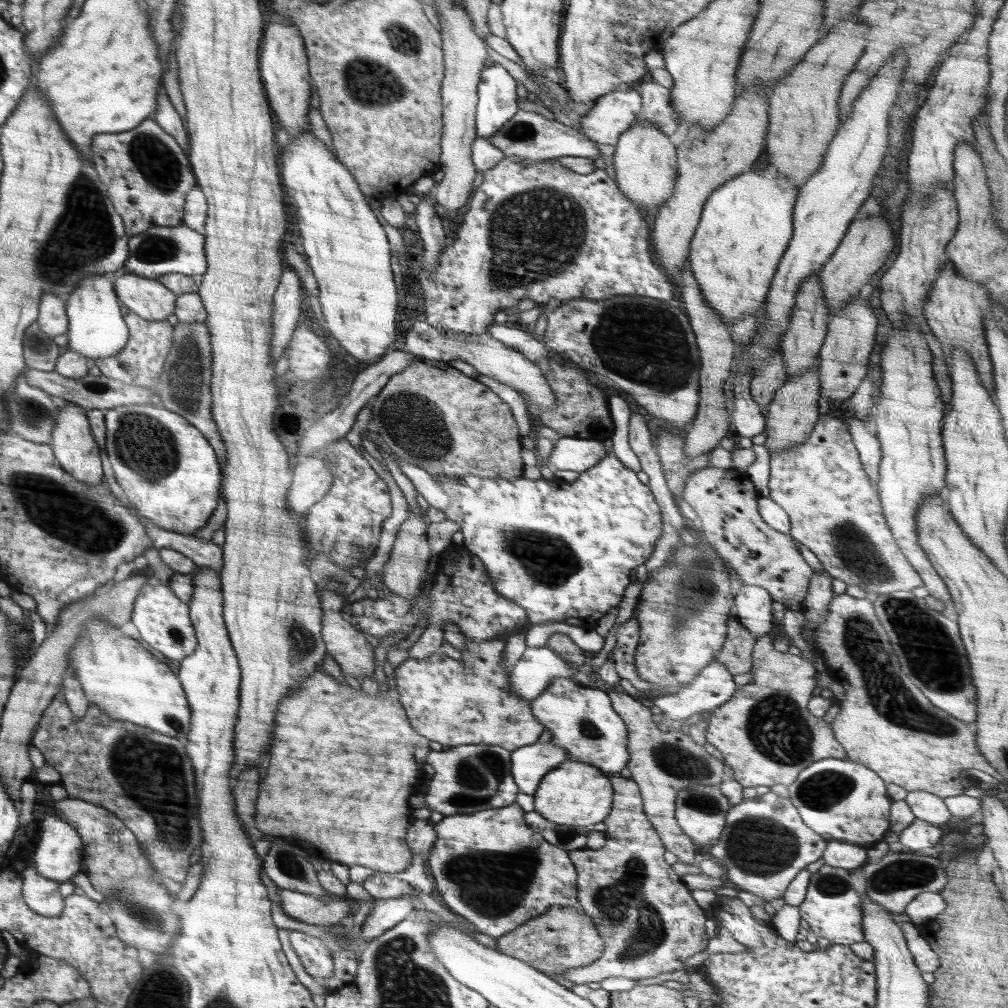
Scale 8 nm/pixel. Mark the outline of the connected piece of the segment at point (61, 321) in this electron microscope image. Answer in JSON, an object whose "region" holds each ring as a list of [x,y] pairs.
{"region":[[[47,295],[42,298],[37,323],[41,332],[54,338],[68,333],[69,316],[66,314],[66,301],[57,295]]]}

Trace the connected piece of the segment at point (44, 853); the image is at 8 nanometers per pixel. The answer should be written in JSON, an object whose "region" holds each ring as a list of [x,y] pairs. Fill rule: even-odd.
{"region":[[[48,811],[42,819],[43,840],[34,854],[38,874],[57,882],[71,882],[82,870],[82,837],[61,816]]]}

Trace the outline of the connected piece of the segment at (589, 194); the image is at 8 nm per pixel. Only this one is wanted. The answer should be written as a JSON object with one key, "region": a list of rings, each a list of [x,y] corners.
{"region":[[[504,157],[496,166],[490,170],[480,173],[473,192],[472,200],[468,212],[464,214],[464,221],[460,226],[455,240],[450,240],[444,248],[444,252],[438,256],[440,265],[430,271],[422,271],[421,268],[414,266],[414,278],[422,289],[424,289],[424,305],[426,322],[432,324],[434,329],[442,333],[459,333],[460,335],[469,335],[474,337],[478,334],[485,334],[494,324],[494,316],[510,308],[516,308],[522,299],[531,299],[544,307],[551,298],[563,302],[574,299],[586,300],[606,300],[612,296],[624,294],[642,294],[652,299],[666,300],[672,302],[674,298],[674,286],[671,282],[672,277],[662,270],[652,254],[652,244],[650,244],[650,228],[648,223],[642,218],[640,210],[634,207],[634,203],[618,189],[616,181],[604,174],[583,176],[572,171],[570,167],[562,166],[556,163],[554,159],[542,159],[531,162],[526,157]]]}

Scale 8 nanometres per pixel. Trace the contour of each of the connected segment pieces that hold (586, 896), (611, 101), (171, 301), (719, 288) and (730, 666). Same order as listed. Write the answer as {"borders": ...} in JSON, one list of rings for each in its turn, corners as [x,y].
{"borders":[[[[610,773],[607,774],[607,776],[613,787],[613,804],[610,814],[608,814],[606,819],[603,821],[606,825],[606,832],[603,833],[606,835],[606,844],[604,844],[602,848],[598,848],[598,850],[588,848],[581,849],[576,852],[576,854],[572,854],[571,859],[574,863],[574,868],[577,870],[577,904],[580,905],[582,910],[586,911],[586,915],[588,915],[588,917],[592,918],[594,926],[598,929],[598,933],[602,935],[602,939],[604,939],[604,952],[602,952],[602,956],[600,956],[598,960],[590,963],[589,965],[578,969],[566,969],[562,971],[563,978],[571,980],[575,984],[588,985],[590,982],[599,983],[600,981],[610,977],[622,977],[638,981],[643,978],[658,976],[658,974],[662,974],[663,972],[679,970],[684,968],[685,961],[690,958],[690,956],[706,950],[709,940],[708,935],[706,935],[706,931],[704,931],[704,924],[708,915],[694,901],[694,898],[690,895],[691,891],[681,883],[681,876],[677,875],[672,867],[664,861],[664,852],[666,852],[666,849],[664,848],[657,831],[654,830],[652,824],[644,815],[643,801],[636,782],[628,778],[623,778],[620,773],[616,775]]],[[[629,88],[627,91],[610,91],[598,98],[598,102],[590,107],[590,111],[580,119],[580,128],[582,134],[588,137],[592,142],[601,144],[615,145],[624,131],[634,125],[634,121],[639,120],[641,114],[642,102],[640,92],[637,88]]],[[[122,271],[112,277],[112,284],[122,306],[142,318],[163,321],[175,313],[177,297],[156,279]]],[[[772,165],[750,169],[722,183],[706,199],[694,238],[689,244],[689,255],[694,279],[707,304],[721,315],[728,326],[746,316],[756,316],[766,304],[767,295],[793,234],[793,212],[799,194],[797,184]]],[[[732,617],[728,620],[728,633],[722,643],[722,649],[714,653],[713,662],[720,662],[726,666],[730,674],[742,674],[751,670],[752,650],[756,638],[742,626],[738,619]]]]}

